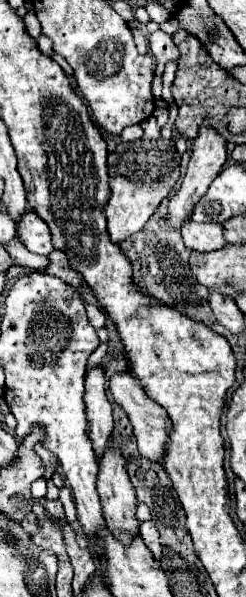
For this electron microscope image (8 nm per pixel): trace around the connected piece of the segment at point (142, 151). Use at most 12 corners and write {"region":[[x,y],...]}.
{"region":[[174,141],[108,155],[108,233],[122,243],[176,187]]}

